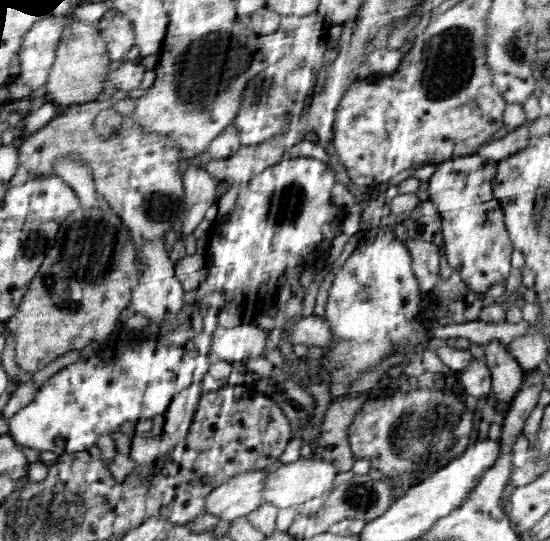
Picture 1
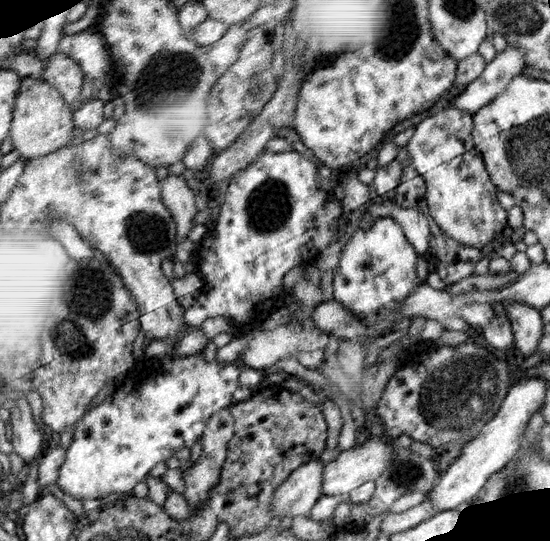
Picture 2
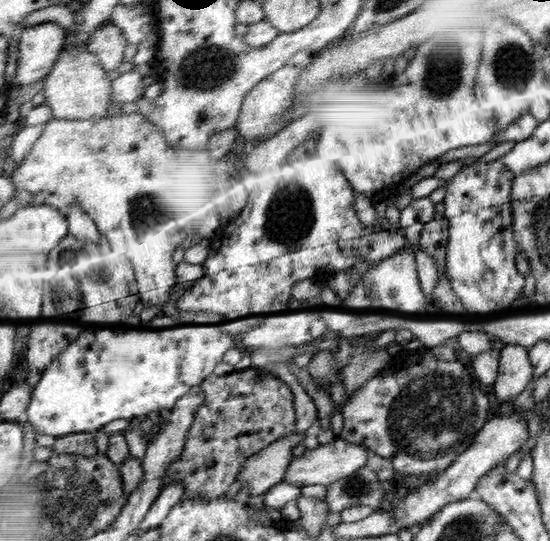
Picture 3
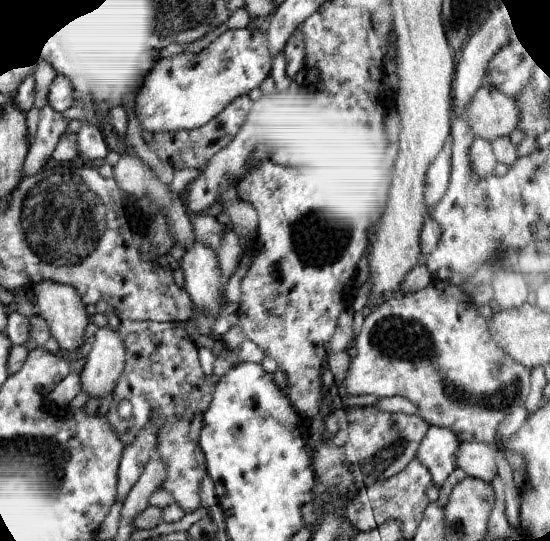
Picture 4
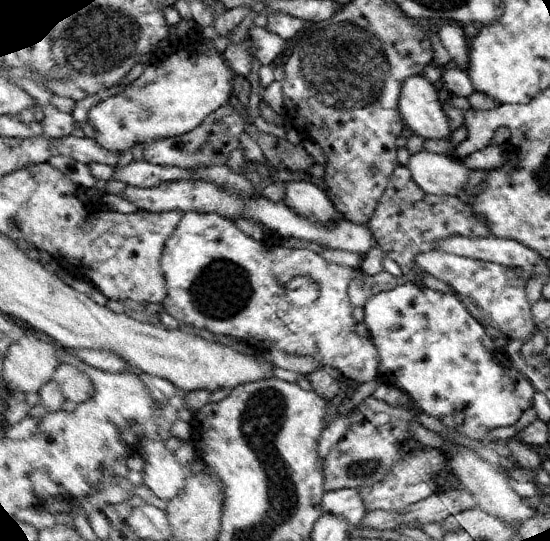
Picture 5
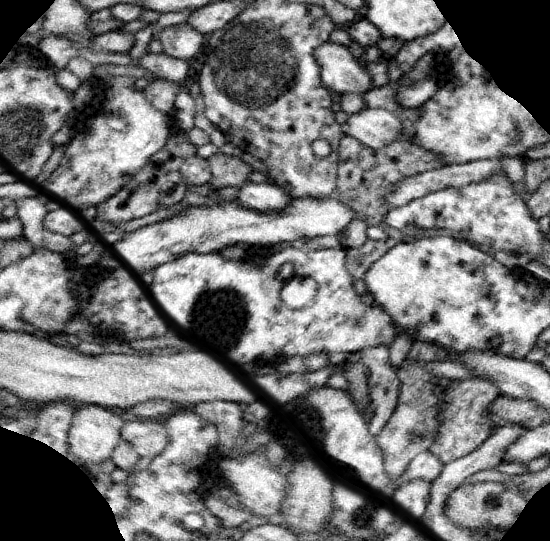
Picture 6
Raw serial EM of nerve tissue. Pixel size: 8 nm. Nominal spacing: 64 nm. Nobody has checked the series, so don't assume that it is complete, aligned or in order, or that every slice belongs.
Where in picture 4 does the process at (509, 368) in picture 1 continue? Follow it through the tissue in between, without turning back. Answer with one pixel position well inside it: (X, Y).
(50, 126)

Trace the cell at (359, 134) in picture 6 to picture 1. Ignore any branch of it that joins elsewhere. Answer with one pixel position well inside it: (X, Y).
(244, 494)

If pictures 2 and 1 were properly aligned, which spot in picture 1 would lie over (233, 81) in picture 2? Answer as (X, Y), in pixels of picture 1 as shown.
(278, 76)

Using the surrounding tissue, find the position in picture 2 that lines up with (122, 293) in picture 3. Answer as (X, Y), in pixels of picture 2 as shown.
(121, 319)

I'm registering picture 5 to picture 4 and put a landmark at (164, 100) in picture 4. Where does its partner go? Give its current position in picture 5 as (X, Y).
(190, 86)

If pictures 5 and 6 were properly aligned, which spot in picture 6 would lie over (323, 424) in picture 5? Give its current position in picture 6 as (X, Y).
(366, 407)

